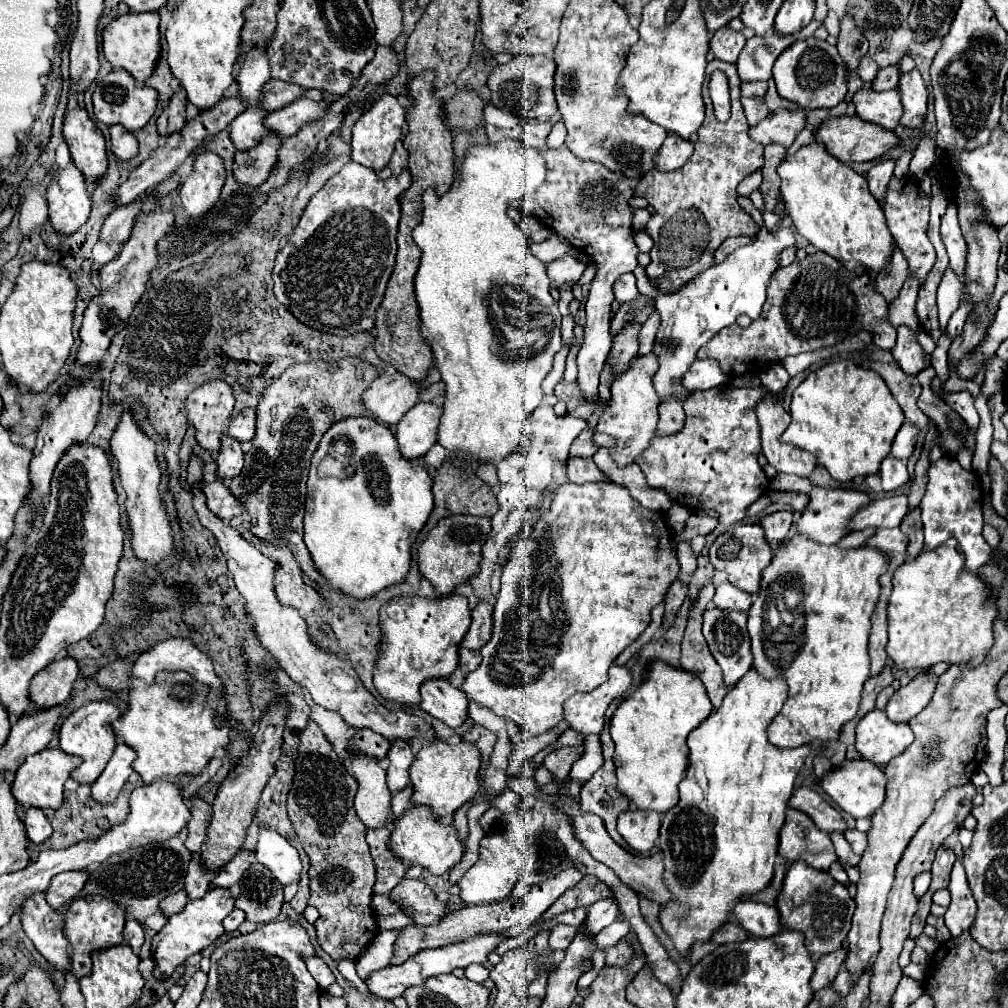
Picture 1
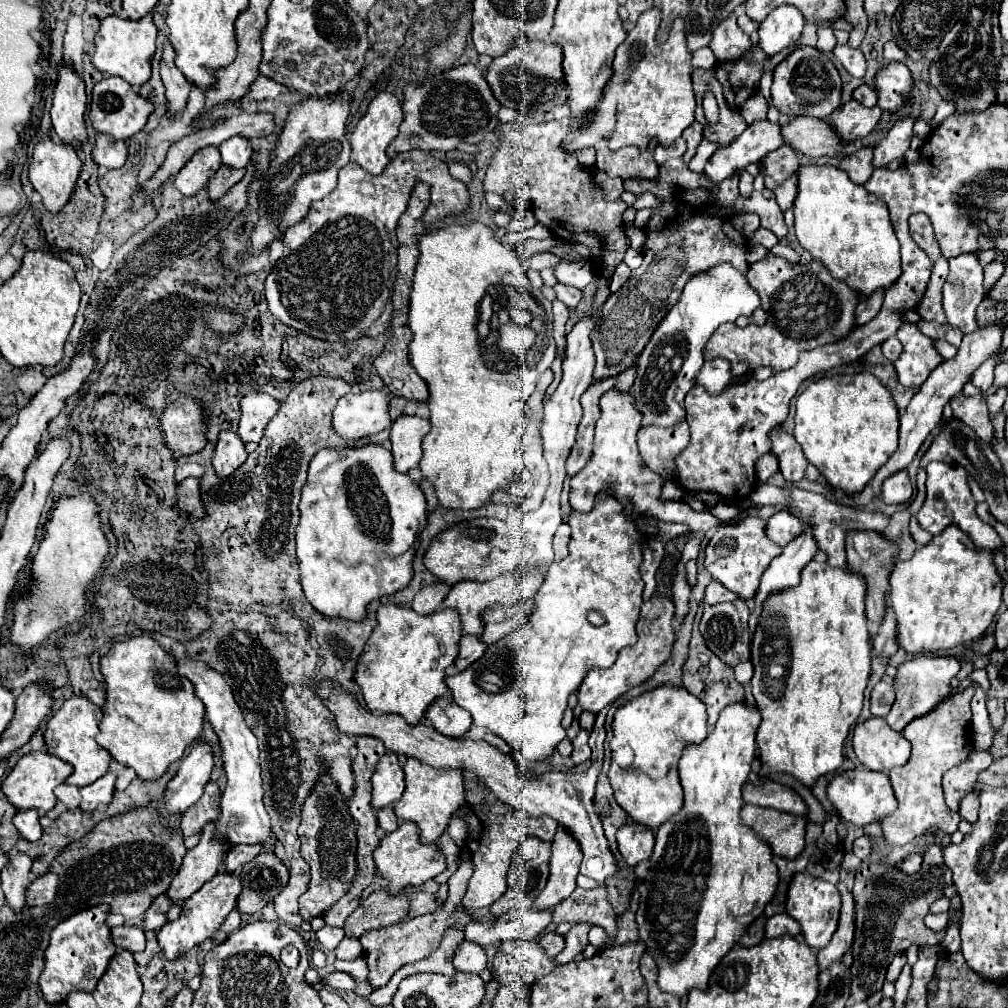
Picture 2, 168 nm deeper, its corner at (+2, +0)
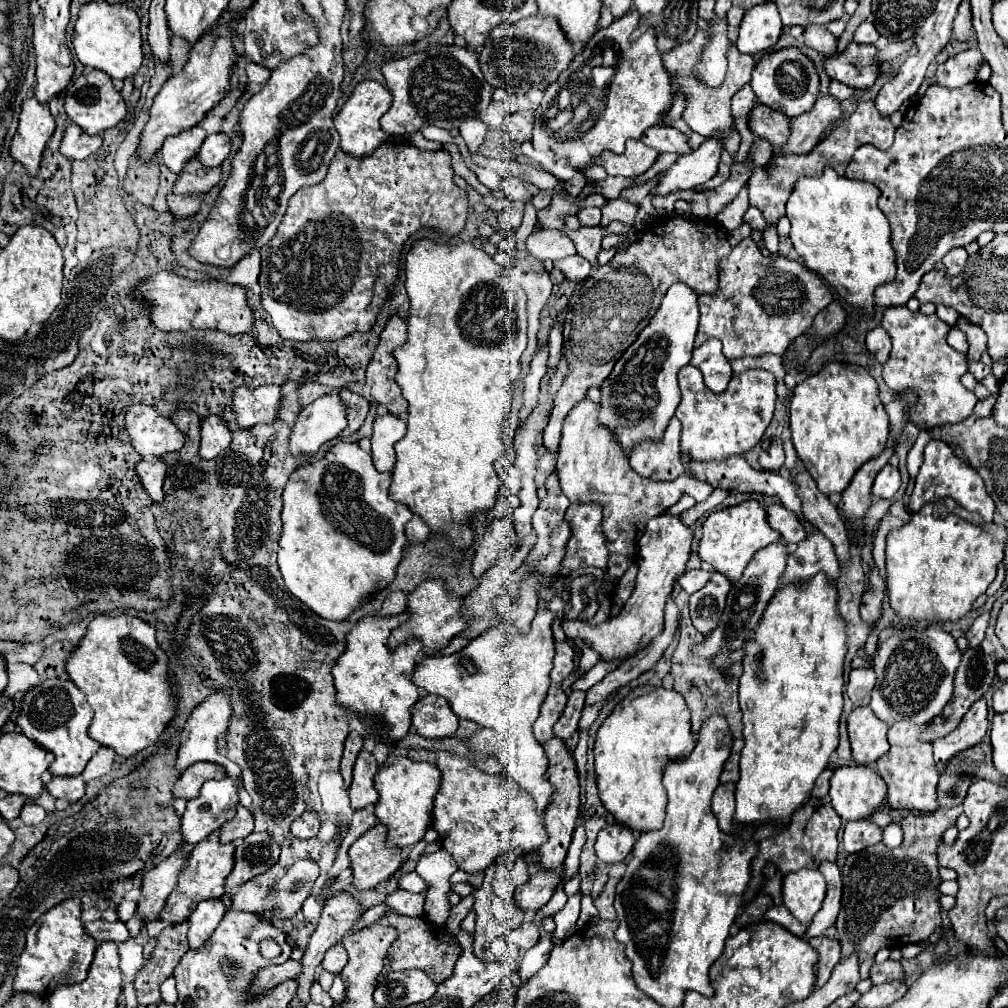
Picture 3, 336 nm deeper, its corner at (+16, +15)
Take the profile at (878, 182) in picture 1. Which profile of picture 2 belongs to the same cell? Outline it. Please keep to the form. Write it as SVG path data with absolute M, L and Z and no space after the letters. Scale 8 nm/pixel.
M902 115L888 131L888 135L874 147L874 167L888 165L894 159L904 157L904 151L910 147L914 117Z

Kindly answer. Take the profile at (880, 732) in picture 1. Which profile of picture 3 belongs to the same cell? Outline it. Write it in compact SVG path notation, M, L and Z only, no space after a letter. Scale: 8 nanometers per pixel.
M868 706L854 708L846 722L852 744L852 758L858 764L874 766L874 762L890 748L886 738L888 724L878 720Z

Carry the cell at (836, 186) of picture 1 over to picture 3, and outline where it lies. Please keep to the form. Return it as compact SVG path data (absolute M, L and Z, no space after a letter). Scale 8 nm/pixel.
M826 166L822 176L802 176L786 204L792 224L790 240L804 264L818 272L848 304L874 314L874 288L892 280L896 274L894 250L890 246L890 226L876 200L880 190L864 180L838 176Z

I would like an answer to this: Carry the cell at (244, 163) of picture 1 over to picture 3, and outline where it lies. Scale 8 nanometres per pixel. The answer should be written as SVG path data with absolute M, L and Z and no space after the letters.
M192 158L182 174L178 176L172 192L174 194L202 194L208 192L212 186L216 186L222 178L222 166L206 168L198 158Z

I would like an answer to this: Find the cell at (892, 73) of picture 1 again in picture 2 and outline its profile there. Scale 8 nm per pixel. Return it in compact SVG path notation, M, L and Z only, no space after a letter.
M860 85L858 89L854 89L852 93L854 99L858 99L858 103L862 103L864 107L874 107L878 97L876 97L876 91L870 87L870 85Z

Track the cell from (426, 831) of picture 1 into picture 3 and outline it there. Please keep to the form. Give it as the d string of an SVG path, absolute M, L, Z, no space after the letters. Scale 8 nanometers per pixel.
M376 824L350 846L354 888L368 890L388 880L402 866L402 850L388 846L388 828Z

